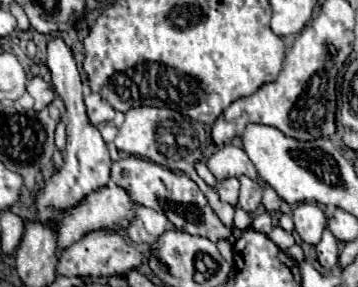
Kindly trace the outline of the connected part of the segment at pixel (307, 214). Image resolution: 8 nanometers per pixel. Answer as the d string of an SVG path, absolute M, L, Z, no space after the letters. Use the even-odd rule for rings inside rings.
M303 202L293 210L295 232L307 244L317 244L321 240L321 232L325 228L325 214L313 202Z

